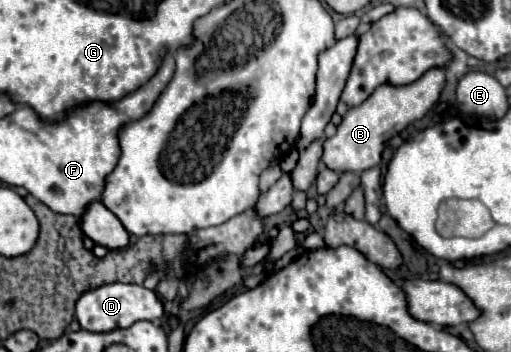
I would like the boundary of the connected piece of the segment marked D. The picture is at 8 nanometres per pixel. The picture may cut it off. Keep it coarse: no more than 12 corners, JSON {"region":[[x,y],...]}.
{"region":[[112,282],[76,302],[84,330],[108,332],[164,314],[154,290]]}

